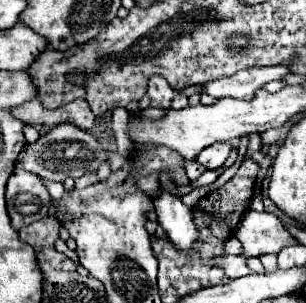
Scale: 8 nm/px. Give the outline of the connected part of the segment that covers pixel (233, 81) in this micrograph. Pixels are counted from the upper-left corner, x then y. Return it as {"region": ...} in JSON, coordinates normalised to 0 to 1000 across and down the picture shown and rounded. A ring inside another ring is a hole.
{"region":[[[905,215],[905,221],[814,221],[761,254],[729,254],[722,267],[690,267],[683,281],[663,281],[670,307],[722,327],[722,320],[761,320],[788,333],[820,333],[846,294],[859,294],[866,274],[925,261],[944,248],[944,215]]]}

